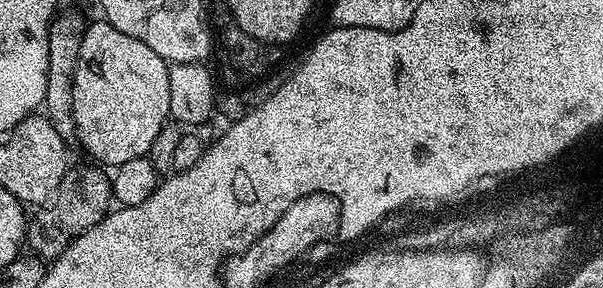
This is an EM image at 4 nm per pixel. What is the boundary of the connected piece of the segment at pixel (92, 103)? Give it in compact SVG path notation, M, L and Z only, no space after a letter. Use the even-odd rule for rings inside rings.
M88 23L73 78L73 118L78 143L83 143L84 150L95 159L92 161L103 166L118 166L150 153L157 134L161 134L164 124L168 123L171 116L170 77L168 61L149 50L145 42L129 38L129 34L121 34L121 30L117 30L112 24Z

